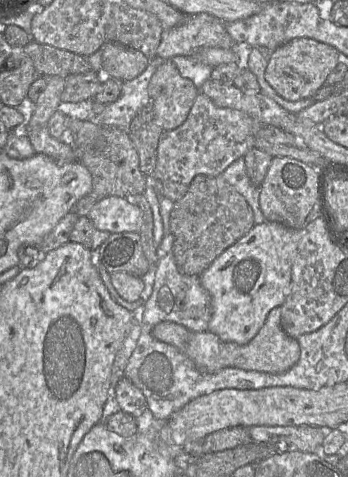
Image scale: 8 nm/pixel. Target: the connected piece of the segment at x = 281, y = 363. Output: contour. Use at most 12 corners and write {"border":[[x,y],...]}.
{"border":[[273,308],[247,344],[163,321],[152,335],[203,373],[233,367],[283,373],[298,340]]}

